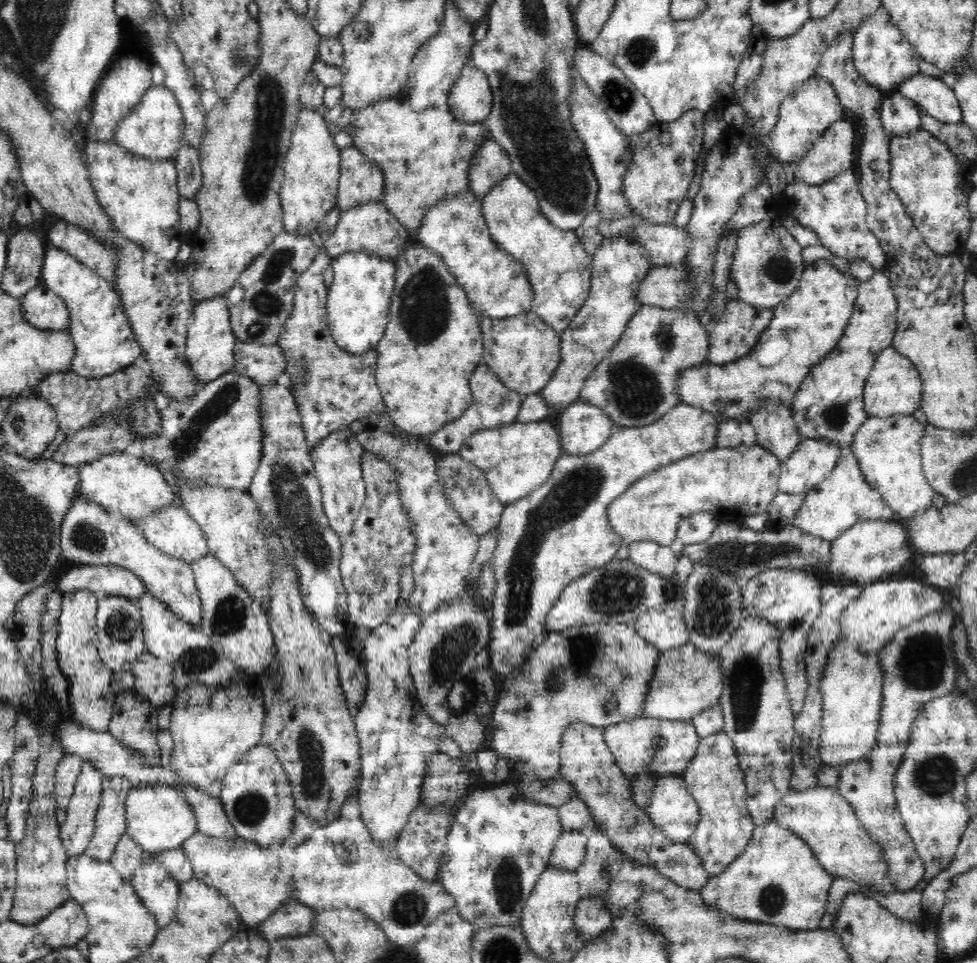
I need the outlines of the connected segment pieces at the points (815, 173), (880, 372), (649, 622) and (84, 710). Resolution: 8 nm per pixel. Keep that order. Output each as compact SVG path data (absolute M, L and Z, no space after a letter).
M844 119L831 124L795 165L797 177L807 185L832 180L854 164L854 126Z
M893 346L879 352L863 390L863 401L869 416L913 414L916 409L920 408L922 397L922 379L913 362L896 352Z
M665 604L640 613L633 626L660 651L689 643L689 630L682 608L675 605Z
M90 590L63 593L57 634L57 661L69 680L71 720L94 732L106 732L112 718L116 694L111 687L111 671L101 659L97 635L97 602L99 594Z

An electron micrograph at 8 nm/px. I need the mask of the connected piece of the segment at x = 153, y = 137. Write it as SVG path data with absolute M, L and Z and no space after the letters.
M153 85L144 93L138 106L118 124L113 142L145 159L173 159L187 142L184 115L176 95L164 85Z

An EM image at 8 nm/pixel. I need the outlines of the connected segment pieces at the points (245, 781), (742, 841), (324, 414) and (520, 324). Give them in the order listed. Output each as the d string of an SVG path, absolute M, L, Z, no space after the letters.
M258 743L250 748L245 755L241 756L234 766L231 766L224 776L219 799L222 801L224 812L237 836L244 843L253 843L261 846L279 844L282 836L290 834L292 828L292 816L294 816L295 798L292 794L292 787L282 763L278 760L274 749L271 746Z
M724 731L701 738L694 758L686 764L682 778L700 807L701 819L689 845L702 859L709 874L718 874L744 852L753 835L754 821L746 810L747 790L732 739Z
M322 248L314 262L299 276L294 308L277 342L287 355L287 368L295 384L301 424L310 450L332 432L347 428L358 420L387 412L375 377L377 350L366 350L362 354L346 352L338 346L327 323L328 288L324 284L323 274L331 266L331 259Z
M532 311L526 315L505 319L481 316L480 321L484 348L481 363L490 367L490 370L516 394L524 397L541 392L558 366L560 335Z

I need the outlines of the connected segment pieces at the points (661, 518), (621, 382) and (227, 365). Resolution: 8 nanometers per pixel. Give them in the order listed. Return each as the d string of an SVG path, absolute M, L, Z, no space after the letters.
M741 445L735 448L714 448L704 454L688 456L683 460L659 468L649 475L634 482L618 499L613 500L606 508L606 517L614 534L622 539L622 543L629 546L633 542L652 540L670 546L677 537L680 521L690 515L707 512L717 519L729 518L731 514L748 515L764 514L779 493L779 476L781 463L774 454L766 451L762 446Z
M641 305L608 356L586 377L584 386L580 388L579 398L602 408L615 426L640 427L653 424L654 421L668 414L670 408L680 403L680 395L676 393L678 372L706 362L709 342L707 328L708 326L704 327L692 310Z
M210 296L200 300L193 308L193 316L189 324L186 341L186 356L191 364L191 371L200 384L216 380L224 372L230 372L234 366L236 337L232 332L229 319L229 304L224 296Z

